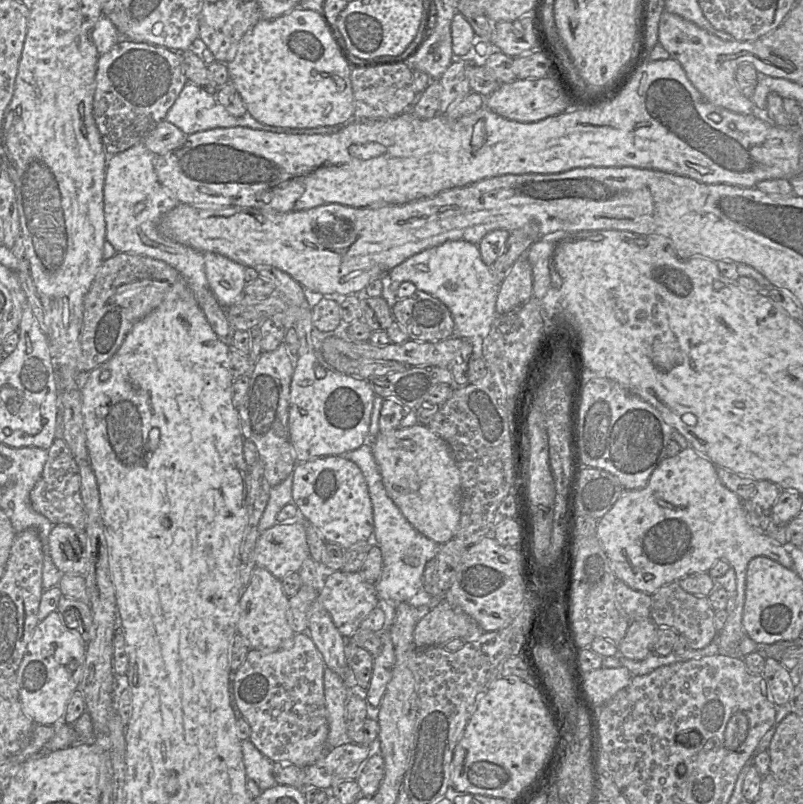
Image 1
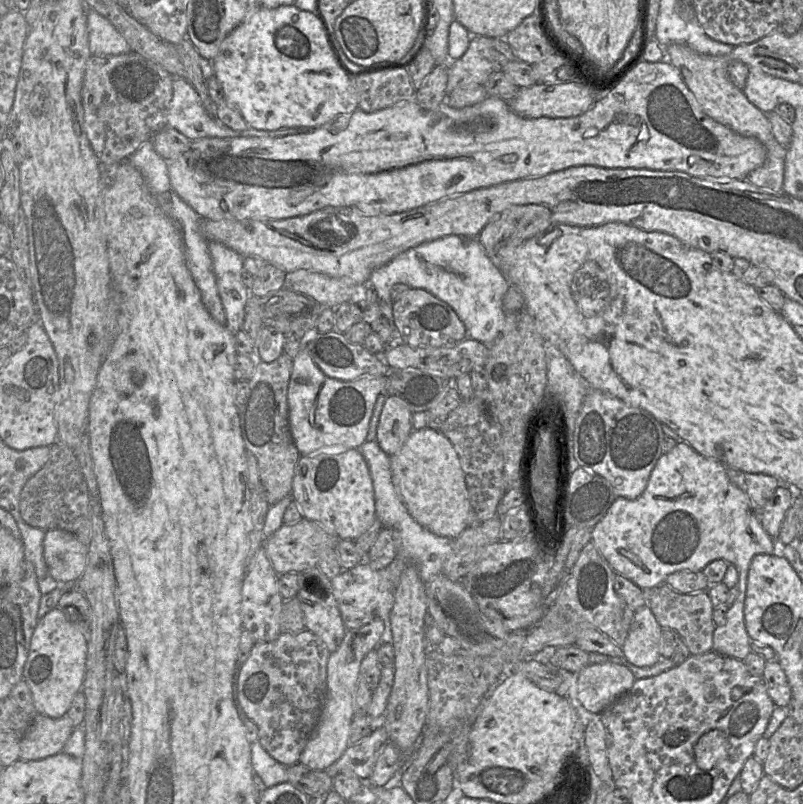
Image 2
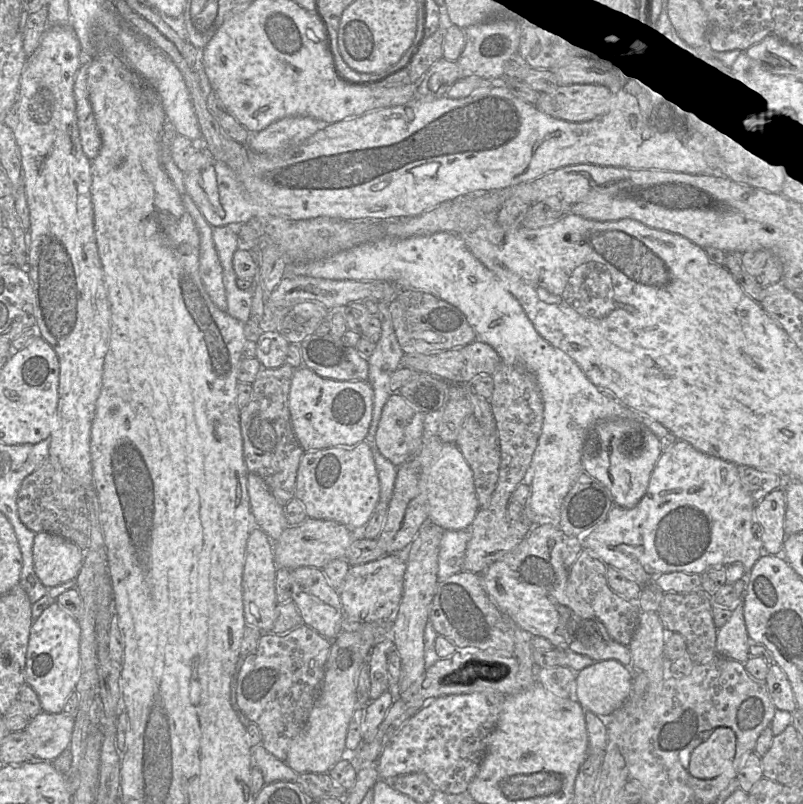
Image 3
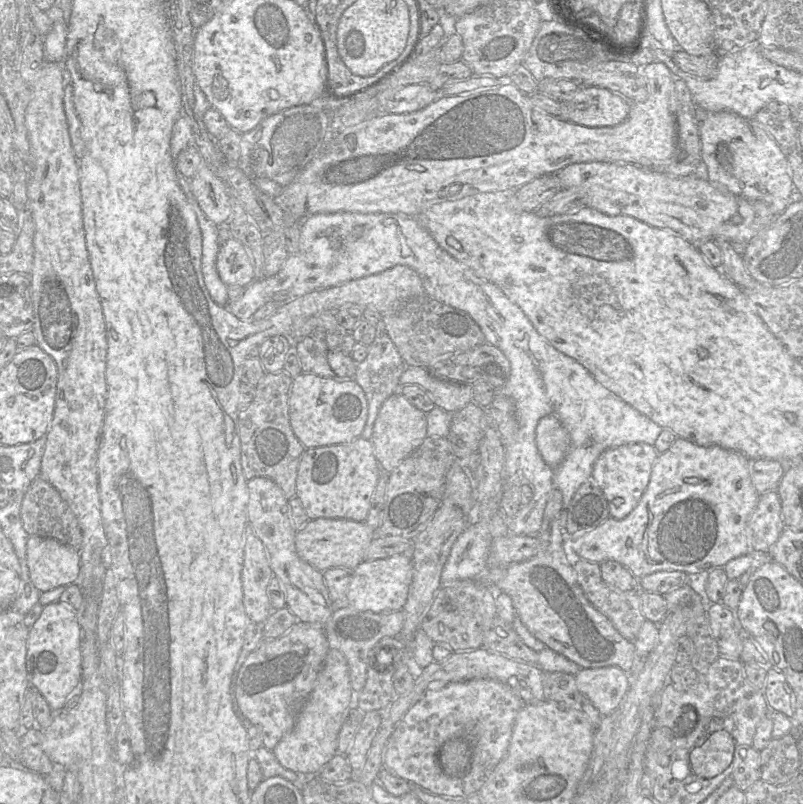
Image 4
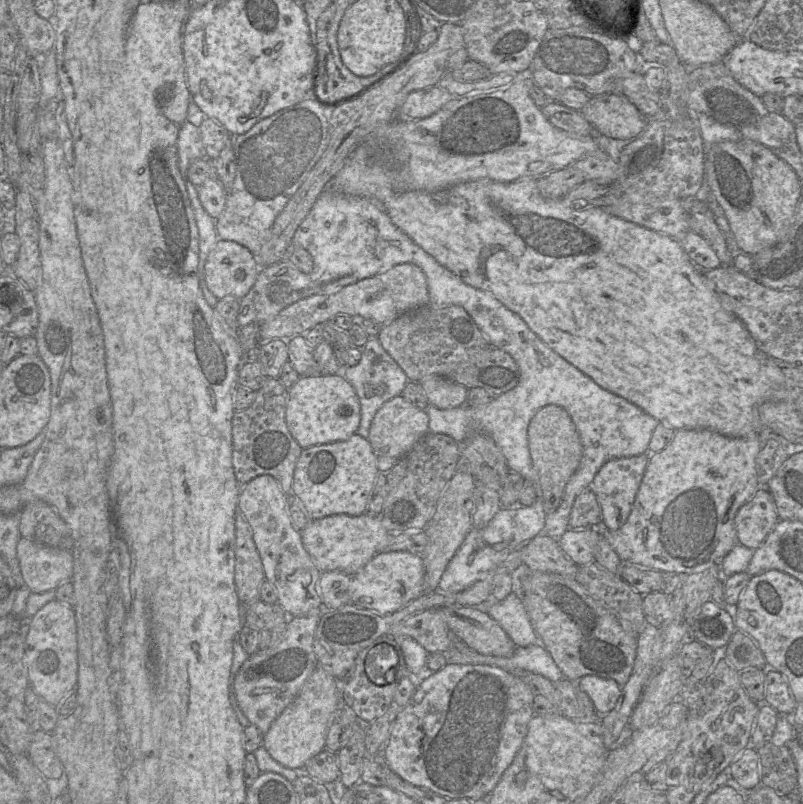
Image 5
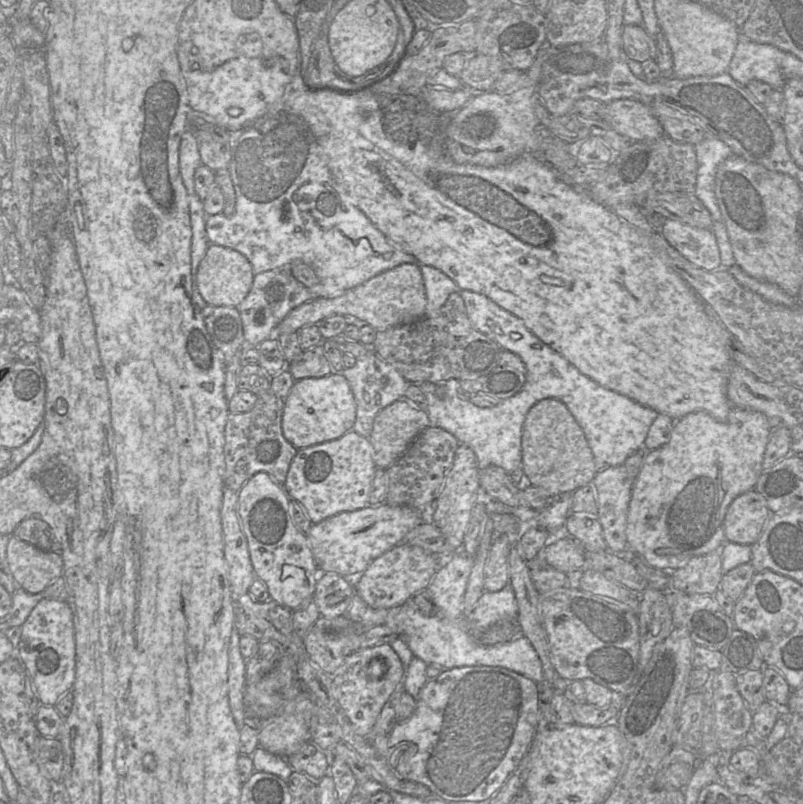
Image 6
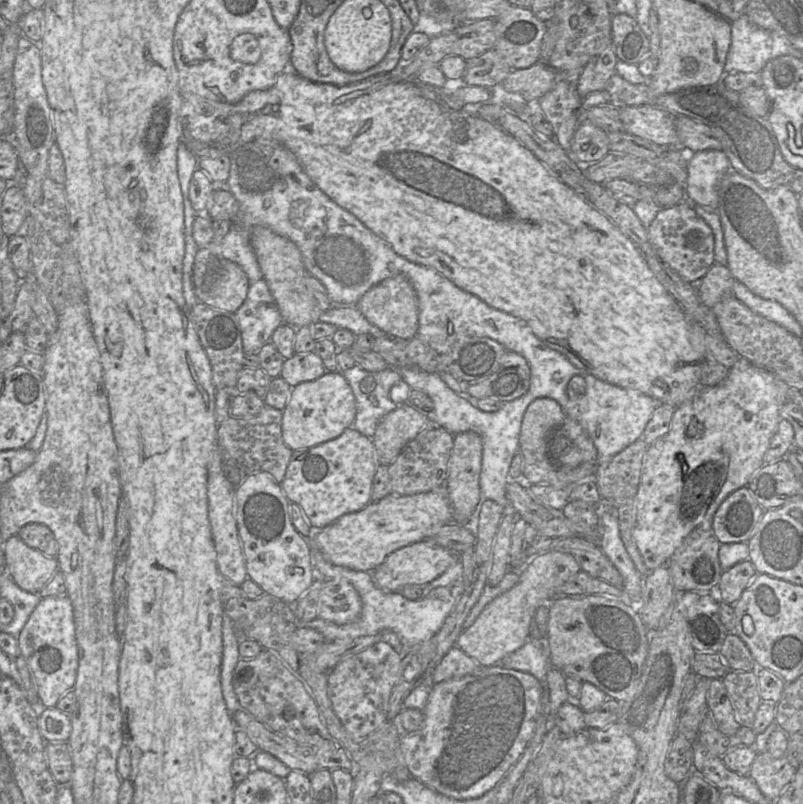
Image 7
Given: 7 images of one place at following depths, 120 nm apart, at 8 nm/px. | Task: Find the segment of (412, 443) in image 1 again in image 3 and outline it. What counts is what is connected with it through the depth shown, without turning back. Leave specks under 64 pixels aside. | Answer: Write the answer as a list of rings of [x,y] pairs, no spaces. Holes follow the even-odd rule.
[[[424,434],[423,444],[417,455],[421,464],[419,487],[427,501],[428,519],[444,531],[469,529],[479,510],[479,504],[472,471],[458,447],[442,442],[437,435]]]

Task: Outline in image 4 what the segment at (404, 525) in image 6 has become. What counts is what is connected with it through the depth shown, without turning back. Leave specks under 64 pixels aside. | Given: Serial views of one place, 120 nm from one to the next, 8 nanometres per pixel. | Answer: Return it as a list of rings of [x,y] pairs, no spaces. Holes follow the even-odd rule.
[[[317,518],[308,520],[295,535],[298,556],[315,569],[324,572],[332,568],[343,568],[349,572],[364,561],[364,554],[377,532],[366,522],[346,519]]]

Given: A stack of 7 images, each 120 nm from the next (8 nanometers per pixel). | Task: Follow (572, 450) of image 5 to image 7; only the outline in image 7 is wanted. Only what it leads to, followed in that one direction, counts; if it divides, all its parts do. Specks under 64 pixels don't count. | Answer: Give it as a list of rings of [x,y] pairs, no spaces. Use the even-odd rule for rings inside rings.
[[[547,397],[535,399],[527,407],[521,424],[519,437],[519,452],[523,456],[522,475],[532,484],[548,483],[556,488],[570,490],[576,484],[594,479],[597,463],[583,463],[575,468],[562,467],[555,464],[548,454],[548,442],[553,431],[565,419],[561,405]]]

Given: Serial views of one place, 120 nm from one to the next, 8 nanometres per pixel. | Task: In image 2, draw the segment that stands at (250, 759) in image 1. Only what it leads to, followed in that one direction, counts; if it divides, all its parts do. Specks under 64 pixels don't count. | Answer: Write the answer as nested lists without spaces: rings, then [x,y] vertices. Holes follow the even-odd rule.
[[[259,741],[250,744],[250,759],[253,773],[263,780],[266,788],[288,781],[288,766],[275,760]]]

